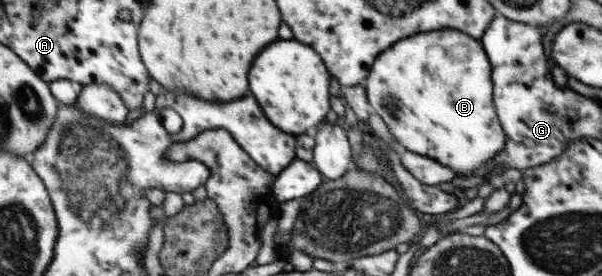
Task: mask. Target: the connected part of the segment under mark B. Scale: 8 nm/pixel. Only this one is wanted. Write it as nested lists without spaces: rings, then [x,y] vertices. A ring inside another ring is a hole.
[[[442,29],[442,31],[430,31],[430,33],[420,33],[420,35],[412,35],[408,39],[400,39],[396,43],[392,44],[386,51],[383,51],[372,64],[369,69],[368,77],[364,81],[364,87],[366,95],[370,105],[374,107],[377,115],[380,115],[384,120],[384,123],[388,126],[390,133],[394,136],[394,139],[406,147],[407,151],[412,151],[417,155],[428,157],[435,160],[437,163],[444,165],[444,167],[452,169],[459,177],[470,177],[473,174],[477,174],[478,169],[484,168],[492,159],[495,159],[497,155],[501,155],[504,150],[506,141],[506,134],[503,127],[500,126],[500,120],[496,115],[494,109],[494,103],[492,103],[492,77],[490,77],[491,63],[482,49],[482,45],[468,37],[466,33],[458,31],[457,29]]]

